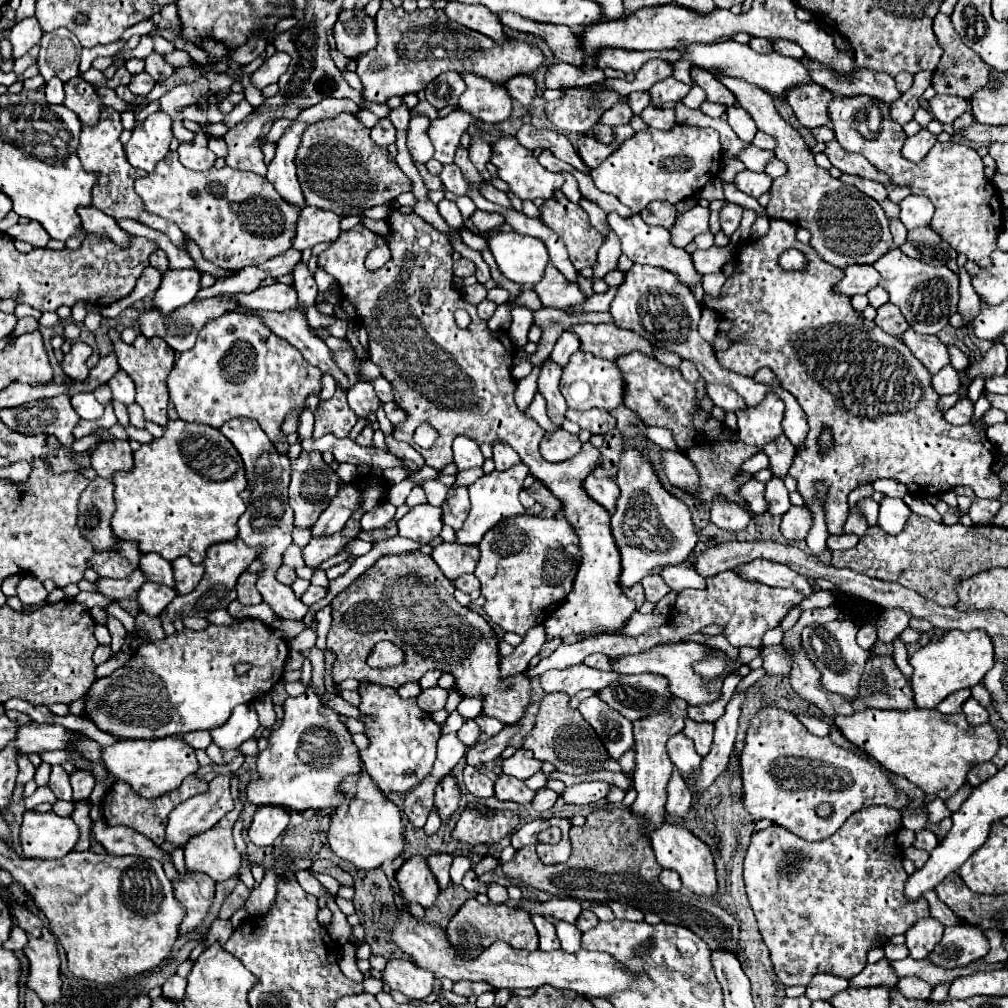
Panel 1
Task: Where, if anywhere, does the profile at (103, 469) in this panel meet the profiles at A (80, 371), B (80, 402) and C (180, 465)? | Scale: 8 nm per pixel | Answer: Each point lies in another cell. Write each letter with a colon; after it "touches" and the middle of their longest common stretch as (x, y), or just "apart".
A: apart
B: apart
C: touches (125, 470)

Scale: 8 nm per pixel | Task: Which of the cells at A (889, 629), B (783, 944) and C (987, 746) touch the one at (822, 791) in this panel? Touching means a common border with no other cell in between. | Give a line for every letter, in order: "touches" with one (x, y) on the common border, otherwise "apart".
A: apart
B: touches (839, 827)
C: touches (877, 764)

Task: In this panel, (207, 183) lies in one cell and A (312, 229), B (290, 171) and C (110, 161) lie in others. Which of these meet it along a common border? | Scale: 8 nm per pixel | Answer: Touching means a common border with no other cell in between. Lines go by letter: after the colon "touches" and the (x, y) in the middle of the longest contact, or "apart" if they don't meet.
A: touches (296, 226)
B: touches (280, 194)
C: touches (138, 194)

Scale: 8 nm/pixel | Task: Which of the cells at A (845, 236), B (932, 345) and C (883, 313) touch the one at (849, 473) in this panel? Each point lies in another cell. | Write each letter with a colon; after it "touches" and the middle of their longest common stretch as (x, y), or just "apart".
A: touches (824, 260)
B: touches (916, 358)
C: touches (886, 331)

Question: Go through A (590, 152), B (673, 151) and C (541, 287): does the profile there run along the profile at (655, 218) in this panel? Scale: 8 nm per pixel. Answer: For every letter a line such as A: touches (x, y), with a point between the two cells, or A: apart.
A: apart
B: touches (658, 200)
C: apart

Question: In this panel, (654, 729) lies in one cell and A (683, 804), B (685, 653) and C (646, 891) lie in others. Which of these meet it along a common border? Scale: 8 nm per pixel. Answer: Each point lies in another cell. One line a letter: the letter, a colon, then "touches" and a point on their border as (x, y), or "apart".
A: touches (666, 789)
B: touches (681, 698)
C: touches (633, 814)

